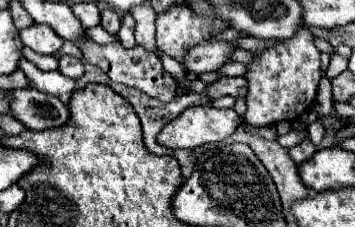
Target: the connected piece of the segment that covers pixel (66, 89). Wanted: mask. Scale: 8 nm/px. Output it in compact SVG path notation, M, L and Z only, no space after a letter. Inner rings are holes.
M20 58L18 62L18 68L26 74L26 78L30 80L30 86L44 92L44 94L50 94L50 96L56 96L58 100L62 100L64 104L70 100L70 94L76 90L76 84L68 78L64 78L60 72L44 72L40 68L36 68L30 60L26 58Z

